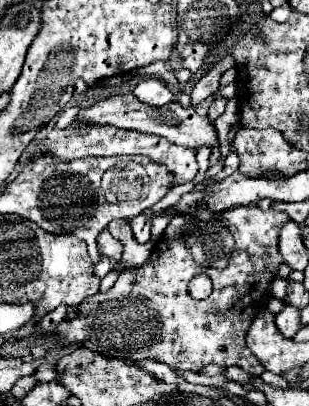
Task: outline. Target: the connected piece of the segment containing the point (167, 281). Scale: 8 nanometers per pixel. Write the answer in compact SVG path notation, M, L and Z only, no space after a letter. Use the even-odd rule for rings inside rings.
M255 203L227 209L221 221L235 237L235 251L225 269L207 269L193 263L181 239L181 229L193 221L185 219L185 215L175 215L155 241L145 269L137 269L137 277L129 277L125 271L119 273L109 291L83 301L73 321L57 325L59 343L81 343L87 349L129 361L149 357L183 371L199 371L207 363L237 365L259 377L265 369L247 349L245 329L249 329L249 317L263 311L263 303L269 299L269 283L283 263L277 249L277 233L287 219L287 213L273 207L263 211ZM197 273L205 273L213 281L213 293L201 301L189 295L189 281Z

